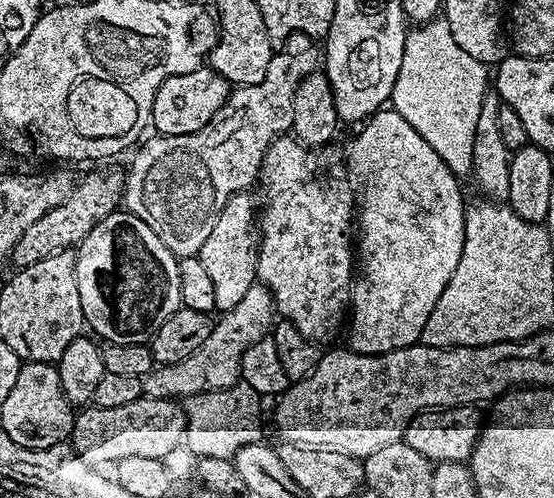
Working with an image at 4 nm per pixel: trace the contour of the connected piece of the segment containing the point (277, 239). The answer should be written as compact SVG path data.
M286 133L279 139L273 140L272 145L261 162L261 174L259 176L259 188L265 194L265 208L259 211L259 250L257 252L257 277L260 286L265 287L273 295L273 301L280 318L284 322L295 325L303 337L310 341L317 339L329 339L337 330L342 330L347 319L347 308L351 303L351 284L355 279L355 188L347 174L347 163L333 145L325 145L320 149L304 147L299 140L293 138L292 134Z

